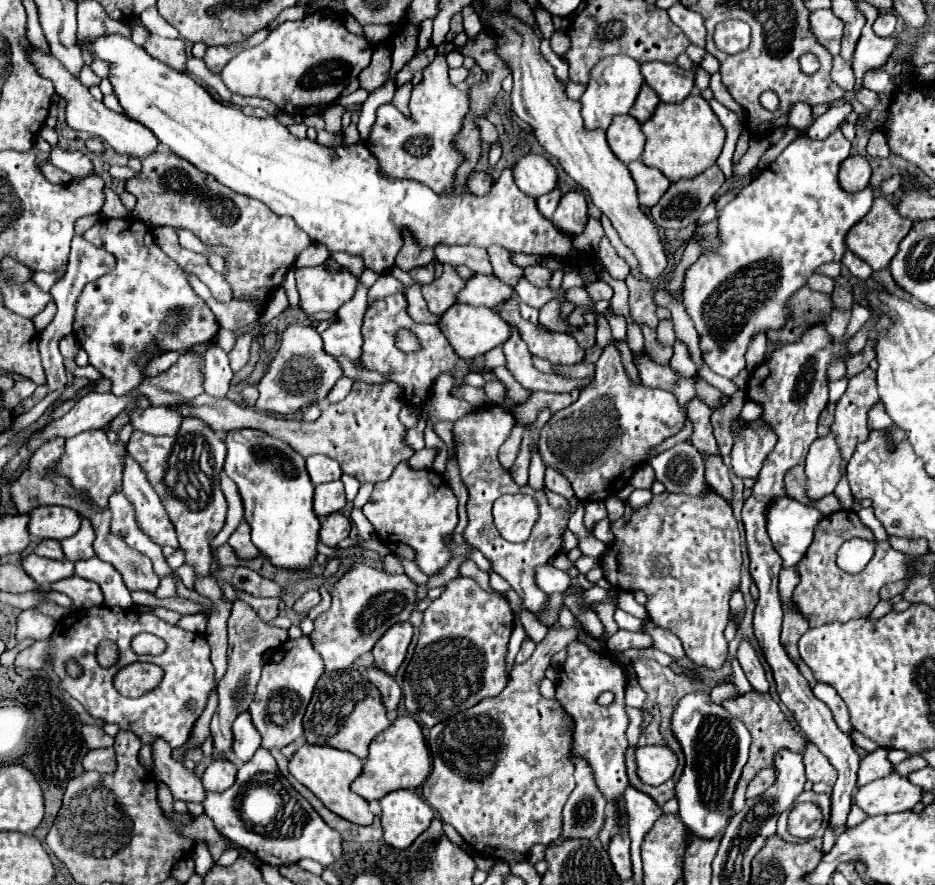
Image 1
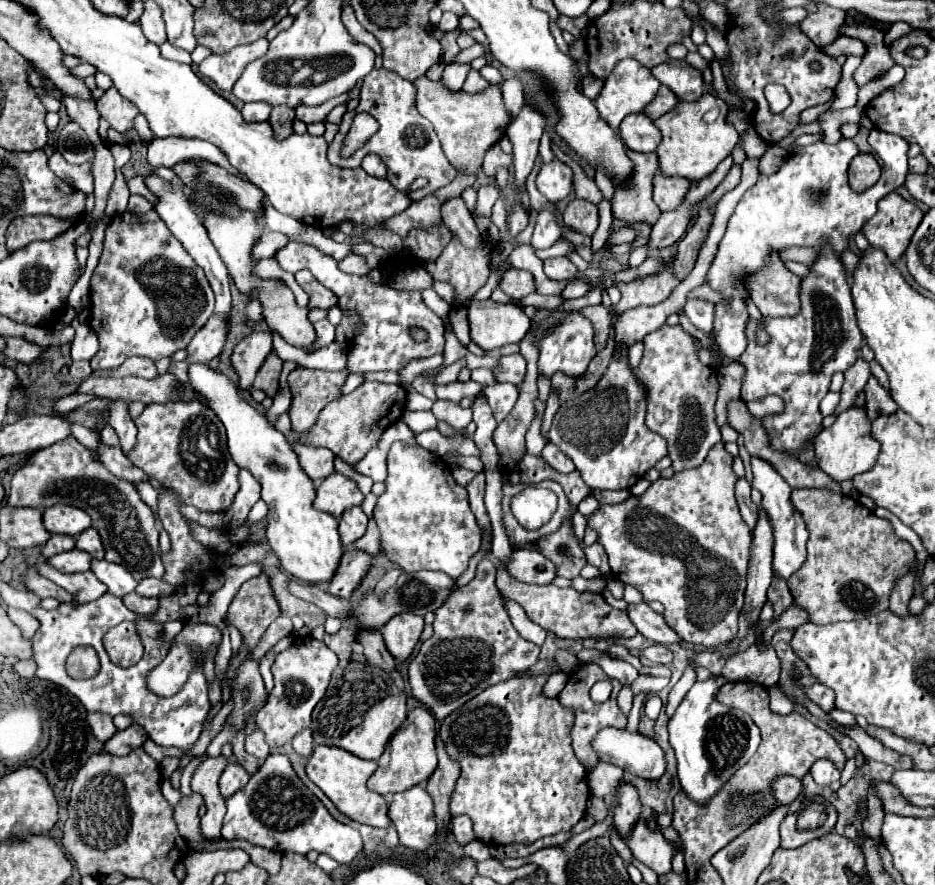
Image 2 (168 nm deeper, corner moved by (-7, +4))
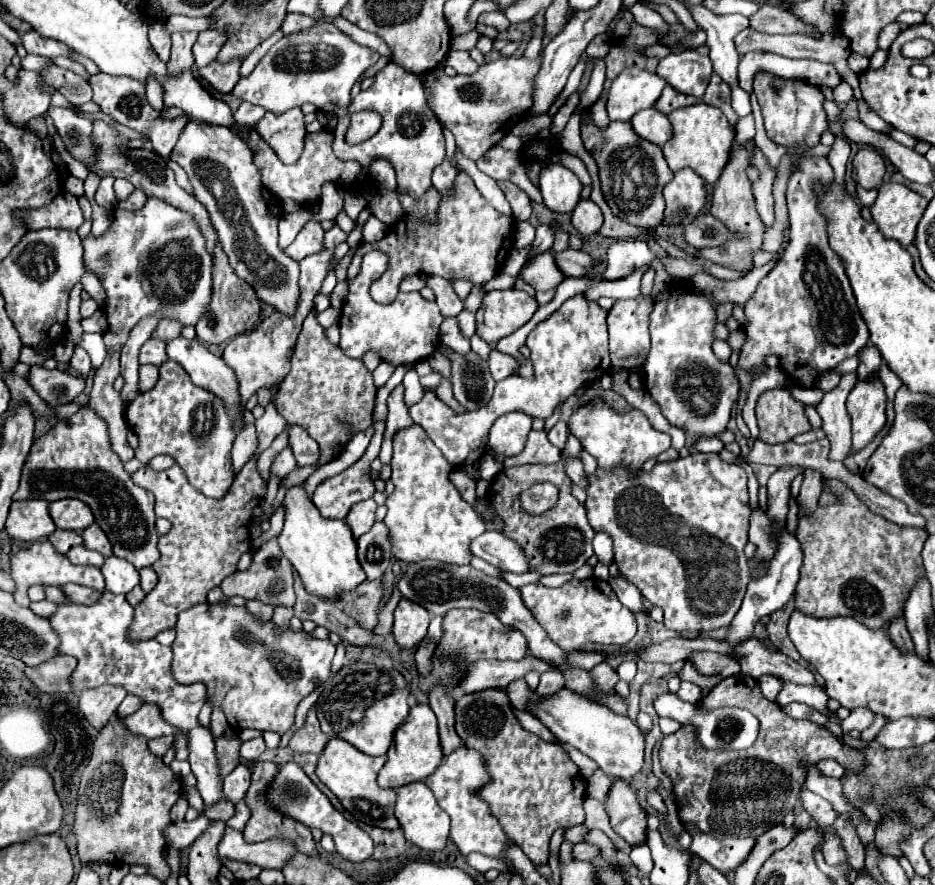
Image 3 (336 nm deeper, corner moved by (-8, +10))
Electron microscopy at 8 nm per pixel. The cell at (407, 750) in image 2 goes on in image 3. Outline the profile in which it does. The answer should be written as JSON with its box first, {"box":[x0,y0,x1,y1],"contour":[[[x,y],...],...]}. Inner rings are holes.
{"box":[378,703,444,789],"contour":[[[418,703],[416,707],[410,709],[408,719],[394,733],[394,743],[388,751],[388,761],[378,773],[378,785],[386,789],[398,789],[402,785],[422,781],[424,777],[432,775],[432,771],[436,771],[442,759],[444,755],[436,735],[436,715],[432,715],[428,703]]]}

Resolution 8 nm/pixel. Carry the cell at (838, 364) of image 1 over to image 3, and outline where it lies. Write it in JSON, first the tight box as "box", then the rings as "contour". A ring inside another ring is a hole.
{"box":[816,371,840,391],"contour":[[[830,371],[828,375],[820,377],[820,383],[816,383],[816,387],[822,389],[822,391],[830,391],[830,389],[834,389],[838,385],[838,381],[840,381],[840,373]]]}

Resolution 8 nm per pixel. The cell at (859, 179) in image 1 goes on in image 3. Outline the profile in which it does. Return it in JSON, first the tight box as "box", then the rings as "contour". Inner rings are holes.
{"box":[852,147,886,189],"contour":[[[872,147],[860,149],[856,153],[852,165],[856,171],[856,183],[862,185],[864,189],[872,189],[882,183],[884,173],[886,173],[886,165],[884,165],[882,155],[876,149],[872,149]]]}

